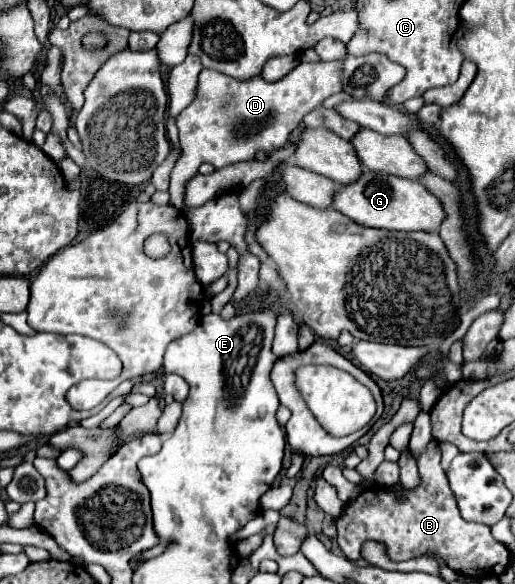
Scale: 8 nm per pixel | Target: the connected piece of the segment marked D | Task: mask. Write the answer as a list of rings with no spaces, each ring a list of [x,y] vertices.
[[[342,61],[300,63],[284,79],[280,79],[276,83],[268,83],[262,77],[254,77],[246,83],[240,83],[236,79],[230,79],[224,73],[218,73],[212,69],[202,69],[200,79],[198,79],[196,99],[176,117],[178,131],[180,131],[182,157],[178,159],[178,163],[172,171],[172,181],[170,181],[170,191],[168,191],[170,193],[170,205],[178,205],[178,189],[182,189],[192,175],[196,175],[196,171],[202,163],[212,163],[216,169],[222,169],[226,165],[254,159],[256,151],[260,151],[260,149],[270,155],[272,151],[284,147],[288,141],[288,135],[300,125],[302,117],[308,111],[318,107],[326,97],[342,91],[340,71],[342,71]]]

